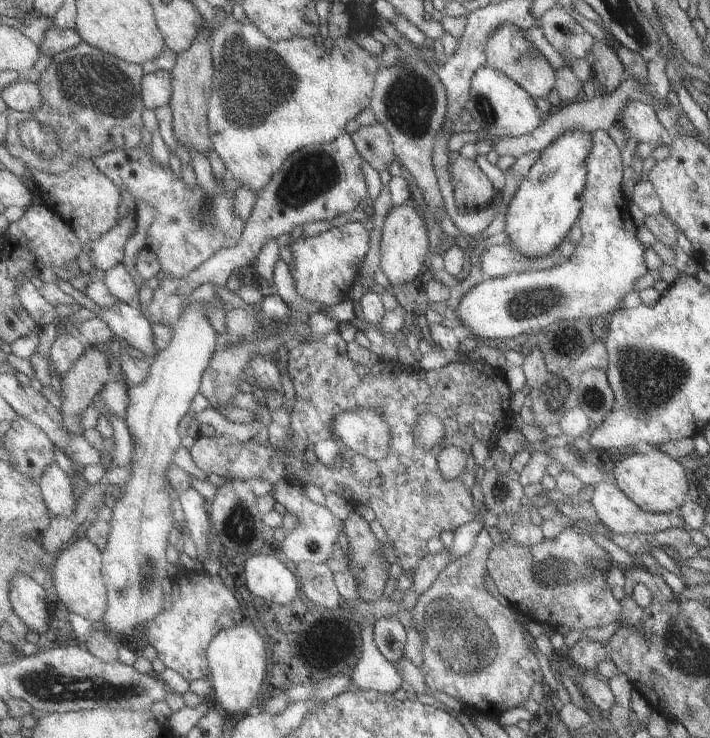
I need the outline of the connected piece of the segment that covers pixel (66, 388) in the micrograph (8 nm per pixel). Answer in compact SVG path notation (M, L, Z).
M95 346L90 348L75 367L62 378L62 412L65 425L83 435L81 425L83 412L90 407L103 388L112 380L110 358Z

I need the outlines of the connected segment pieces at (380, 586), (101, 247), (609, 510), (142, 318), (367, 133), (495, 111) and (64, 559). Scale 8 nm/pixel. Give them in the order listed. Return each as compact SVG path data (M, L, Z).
M356 509L349 515L345 521L345 532L350 542L351 562L349 564L354 576L360 585L362 599L367 601L379 601L384 598L386 584L390 580L390 565L383 550L382 540L372 530L372 524L361 513L361 509Z
M137 214L126 215L118 224L116 229L112 229L109 233L102 235L99 238L93 237L94 246L90 253L90 262L93 268L107 270L118 266L126 258L126 244L132 240L132 236L138 230Z
M601 481L591 486L592 496L588 503L593 504L602 523L612 533L657 533L666 529L684 528L679 509L667 513L649 513L636 506L614 482Z
M120 302L113 307L100 307L104 310L97 316L104 320L119 338L125 338L150 358L154 358L161 351L157 347L154 323L140 306L134 307L130 303Z
M378 121L370 126L361 126L353 135L356 148L373 169L388 174L389 166L397 160L395 142L390 130Z
M488 65L474 72L466 108L470 111L473 120L483 128L482 135L493 139L528 134L543 121L535 99L511 78Z
M88 537L72 542L52 559L51 571L57 595L68 610L95 624L100 624L109 610L109 586L105 581L104 569L104 551Z

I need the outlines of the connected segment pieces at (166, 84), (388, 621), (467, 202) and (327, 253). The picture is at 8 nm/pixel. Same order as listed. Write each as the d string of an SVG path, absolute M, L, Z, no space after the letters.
M159 70L145 76L143 98L148 109L156 110L166 104L170 106L174 92L173 80L173 72L167 70Z
M382 617L375 622L375 639L384 656L398 663L407 653L409 631L398 617Z
M449 151L449 174L454 186L456 205L461 213L486 210L496 196L494 186L478 168L474 159L467 159L460 151Z
M355 221L331 227L329 231L310 238L300 237L296 243L289 246L294 254L292 272L300 294L312 302L323 304L327 312L335 304L351 298L354 283L373 246L373 231L371 224Z

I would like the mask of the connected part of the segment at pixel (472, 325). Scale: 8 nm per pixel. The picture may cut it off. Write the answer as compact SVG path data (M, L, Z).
M605 130L591 134L592 146L586 159L586 180L583 190L583 208L576 222L582 230L582 240L575 244L569 259L547 269L533 269L521 273L509 272L496 278L484 279L473 286L461 298L455 314L477 339L499 338L501 342L518 334L548 331L558 320L592 318L603 323L616 309L622 307L622 299L651 267L647 257L651 248L636 237L638 228L629 213L629 205L622 190L623 162L621 150L612 142Z

